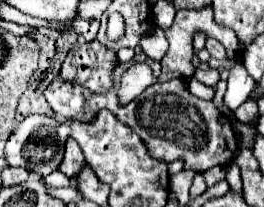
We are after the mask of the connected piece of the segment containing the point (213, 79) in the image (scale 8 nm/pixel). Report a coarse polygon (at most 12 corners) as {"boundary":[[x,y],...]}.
{"boundary":[[196,69],[192,77],[204,85],[214,85],[220,81],[216,69],[210,71]]}

